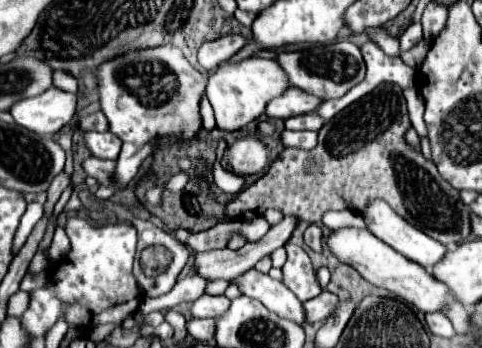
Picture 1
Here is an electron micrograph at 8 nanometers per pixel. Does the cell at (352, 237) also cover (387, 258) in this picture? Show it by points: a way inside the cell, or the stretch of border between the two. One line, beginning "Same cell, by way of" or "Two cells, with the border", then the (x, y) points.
Same cell, by way of (369, 248)

